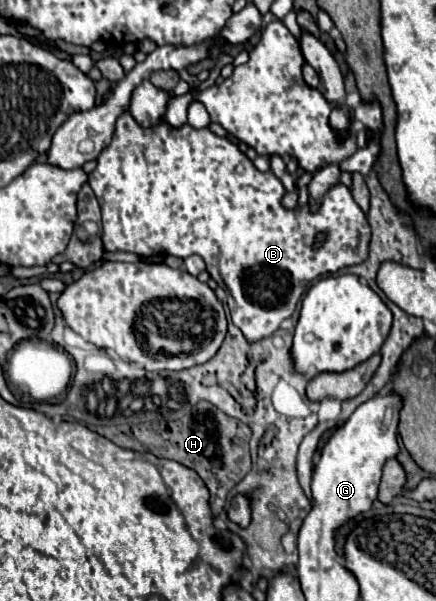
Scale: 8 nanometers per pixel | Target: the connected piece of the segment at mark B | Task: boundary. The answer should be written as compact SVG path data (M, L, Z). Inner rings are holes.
M125 110L117 118L111 144L99 154L97 168L89 174L89 186L101 204L103 248L107 252L133 252L141 256L171 254L179 258L199 254L207 262L211 278L233 296L235 310L231 312L231 320L247 342L259 342L271 336L295 312L307 284L341 268L357 266L369 254L371 226L367 226L365 212L343 184L327 192L317 214L311 214L309 206L285 210L281 206L281 196L285 194L281 180L271 172L259 172L233 142L215 136L209 128L197 130L189 124L173 128L167 122L143 128ZM317 232L327 232L327 238L315 252L311 244Z

